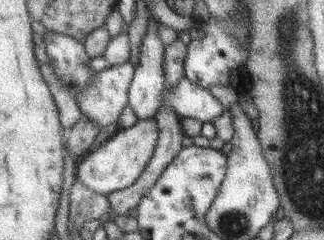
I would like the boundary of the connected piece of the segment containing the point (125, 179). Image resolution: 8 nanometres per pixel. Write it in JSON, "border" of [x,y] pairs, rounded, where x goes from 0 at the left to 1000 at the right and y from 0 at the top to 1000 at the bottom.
{"border":[[[475,488],[426,496],[404,529],[367,533],[330,592],[262,642],[238,700],[241,754],[312,813],[336,813],[346,796],[367,796],[410,771],[435,717],[448,713],[454,679],[485,617],[488,563],[491,533]]]}

